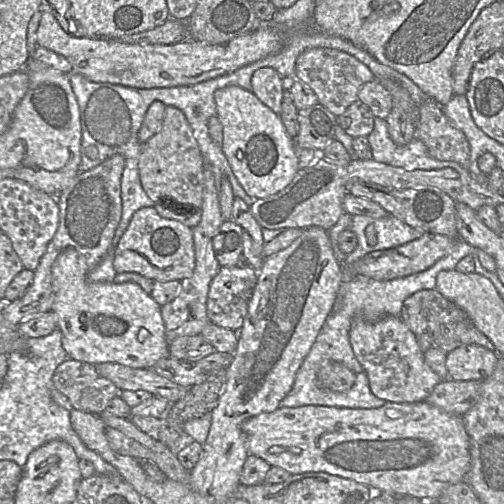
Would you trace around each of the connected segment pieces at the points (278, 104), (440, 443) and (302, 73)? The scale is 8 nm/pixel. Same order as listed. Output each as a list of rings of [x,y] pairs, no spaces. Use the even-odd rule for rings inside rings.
[[[263,67],[252,76],[252,92],[274,113],[280,115],[283,99],[283,78],[271,67]]]
[[[427,401],[386,402],[372,409],[318,405],[277,408],[248,418],[241,428],[249,454],[262,458],[271,467],[283,468],[291,475],[325,472],[354,480],[377,494],[435,501],[448,487],[465,480],[471,463],[470,438],[463,415],[446,412]]]
[[[312,48],[301,53],[296,61],[296,79],[306,83],[317,95],[318,102],[336,117],[356,100],[360,88],[375,79],[371,70],[354,56],[331,48]]]

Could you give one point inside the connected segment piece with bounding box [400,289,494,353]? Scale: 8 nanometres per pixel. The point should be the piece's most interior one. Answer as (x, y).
(437, 323)

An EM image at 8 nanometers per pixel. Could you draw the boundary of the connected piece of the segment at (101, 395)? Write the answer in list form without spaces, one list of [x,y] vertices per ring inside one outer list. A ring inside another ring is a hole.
[[[68,359],[53,375],[53,386],[65,395],[73,409],[100,415],[120,391],[110,380],[100,376],[95,365]]]

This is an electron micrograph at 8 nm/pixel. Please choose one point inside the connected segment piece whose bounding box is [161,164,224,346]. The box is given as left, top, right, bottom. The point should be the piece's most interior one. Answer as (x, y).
(186, 315)

